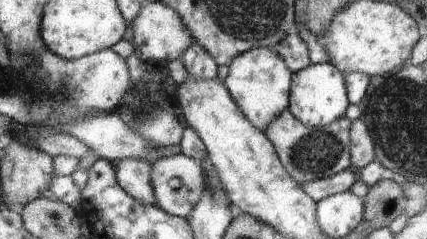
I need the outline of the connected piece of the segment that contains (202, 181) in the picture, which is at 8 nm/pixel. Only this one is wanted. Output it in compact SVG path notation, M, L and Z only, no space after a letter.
M183 153L156 160L151 169L151 184L156 205L166 213L188 219L192 208L199 202L203 189L207 186L207 172L202 164Z

